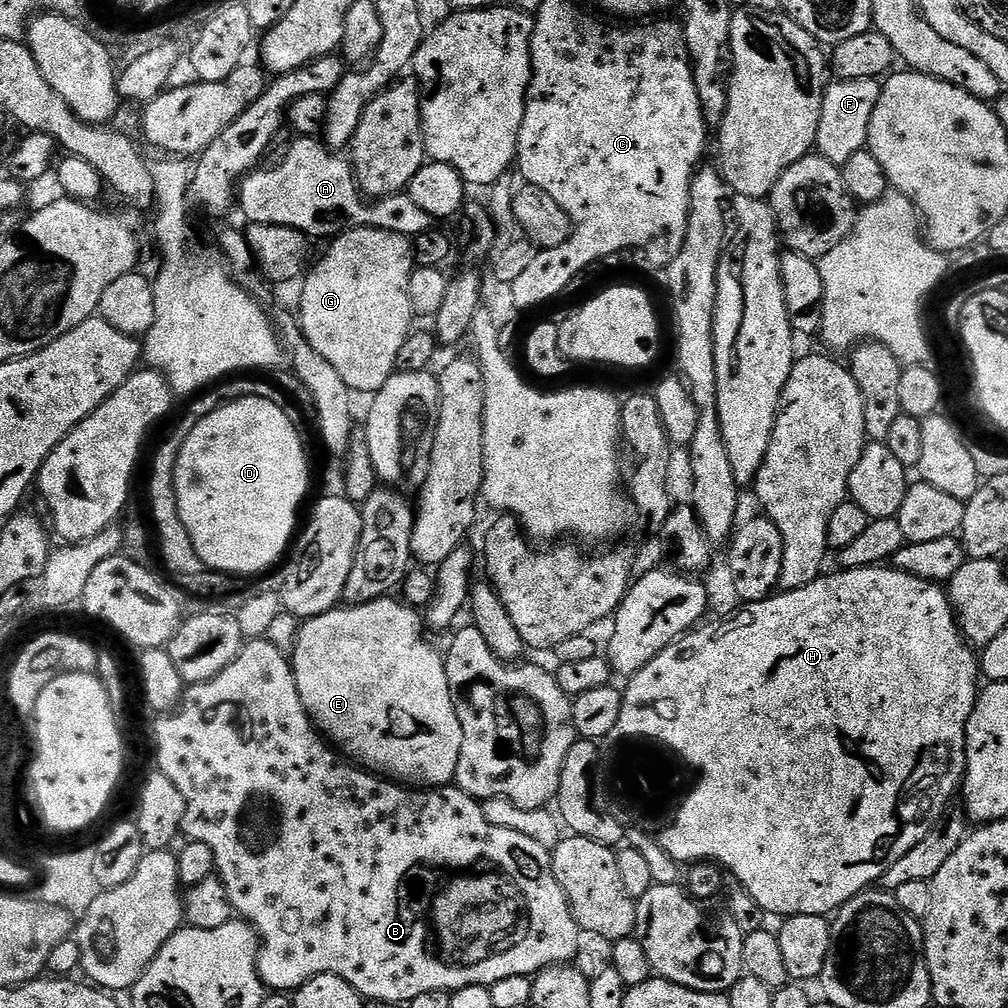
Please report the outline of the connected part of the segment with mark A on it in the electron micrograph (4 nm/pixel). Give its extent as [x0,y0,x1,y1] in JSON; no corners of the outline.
[238,136,434,238]

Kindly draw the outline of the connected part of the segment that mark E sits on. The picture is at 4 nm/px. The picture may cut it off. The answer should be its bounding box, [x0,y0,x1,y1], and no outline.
[290,598,462,790]

